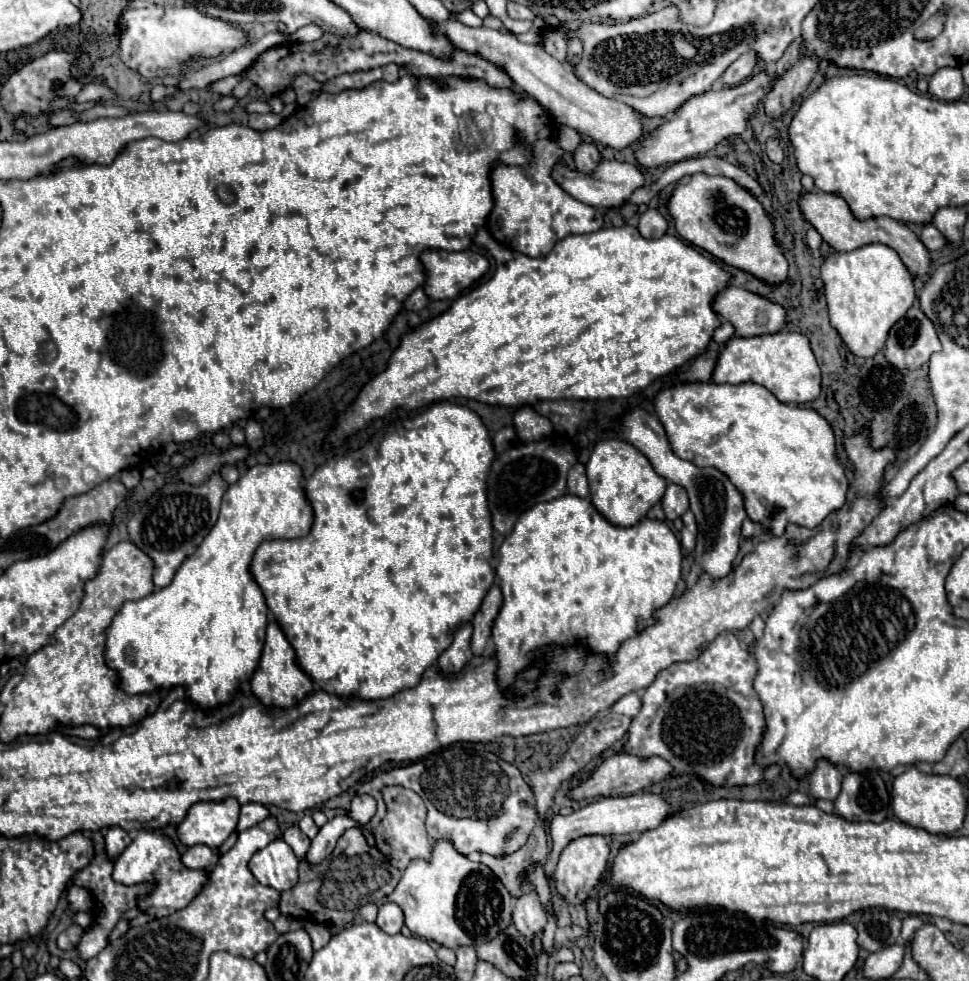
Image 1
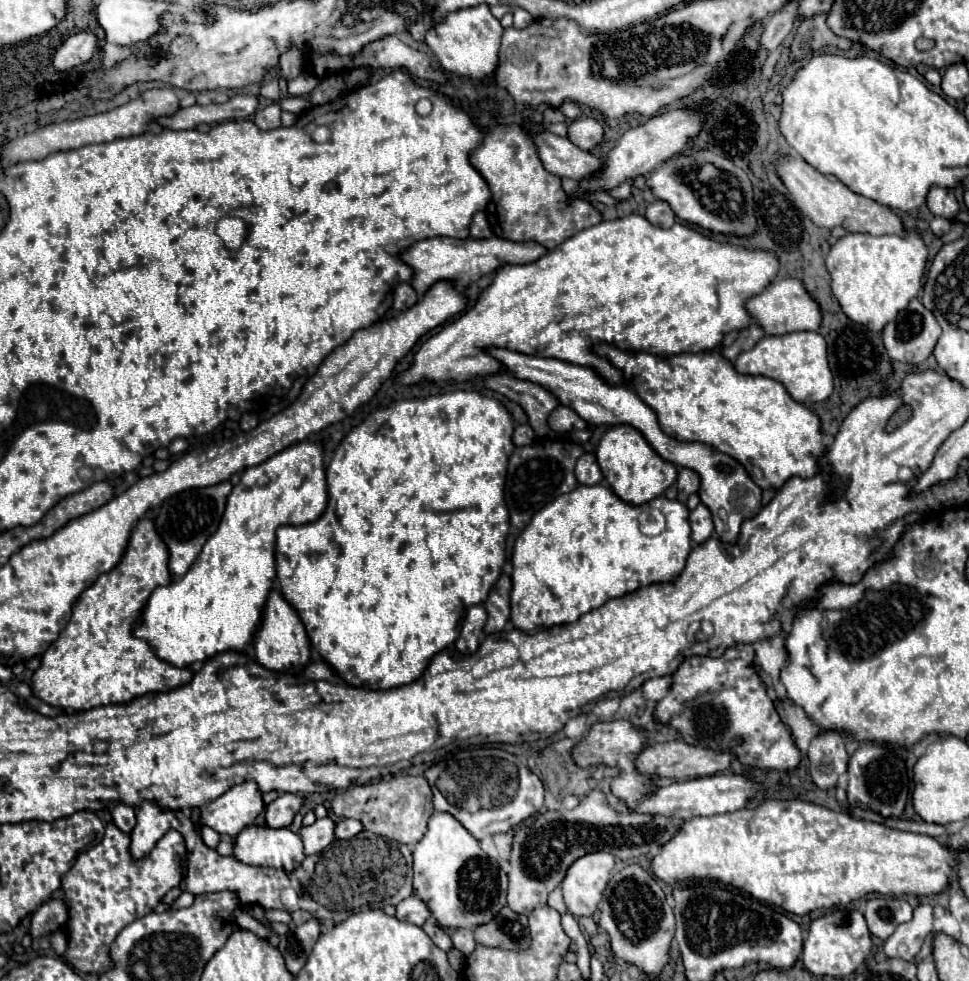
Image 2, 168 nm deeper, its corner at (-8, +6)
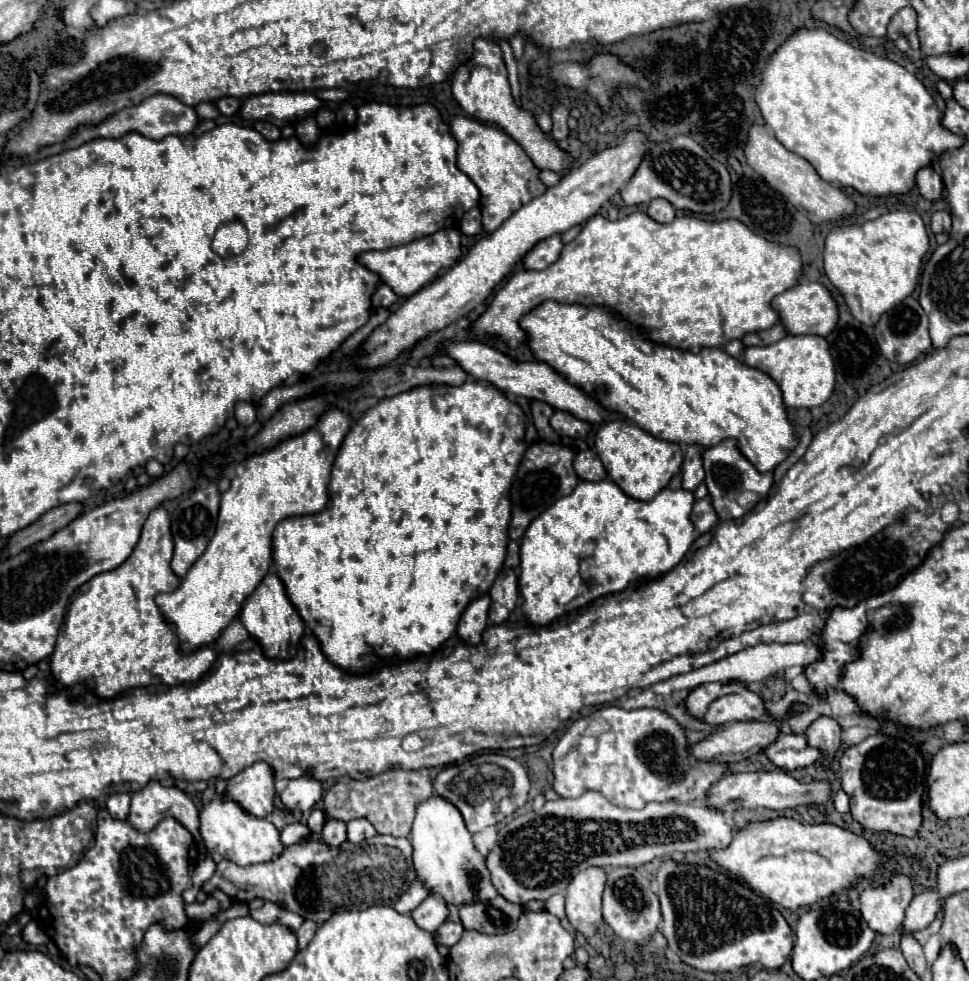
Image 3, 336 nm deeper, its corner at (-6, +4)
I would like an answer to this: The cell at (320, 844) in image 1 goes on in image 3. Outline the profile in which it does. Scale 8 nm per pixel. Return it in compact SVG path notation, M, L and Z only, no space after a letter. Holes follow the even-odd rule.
M357 818L357 820L349 820L347 822L347 840L349 842L361 842L361 840L371 838L375 834L377 834L375 828L365 818Z

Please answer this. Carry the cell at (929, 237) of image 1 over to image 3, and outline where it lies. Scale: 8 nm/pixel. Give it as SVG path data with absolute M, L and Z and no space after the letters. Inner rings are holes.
M935 212L935 214L931 216L931 230L933 230L935 234L939 234L939 232L949 232L949 230L951 230L951 216L949 216L949 212Z

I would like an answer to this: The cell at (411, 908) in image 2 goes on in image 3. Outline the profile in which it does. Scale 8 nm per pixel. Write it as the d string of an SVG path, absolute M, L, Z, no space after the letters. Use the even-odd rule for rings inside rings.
M429 896L411 912L411 918L419 928L435 932L437 926L441 926L447 920L447 904L441 898Z

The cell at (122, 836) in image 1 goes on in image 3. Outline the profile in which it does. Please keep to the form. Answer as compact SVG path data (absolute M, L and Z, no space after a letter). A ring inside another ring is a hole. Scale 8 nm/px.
M113 794L107 800L107 810L109 810L109 814L113 818L127 820L127 816L129 816L129 802L131 802L129 794Z

